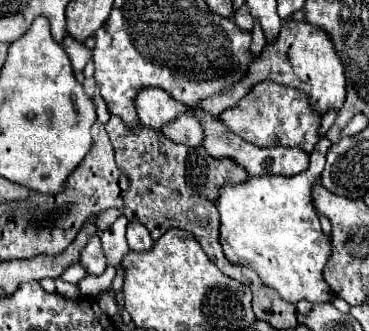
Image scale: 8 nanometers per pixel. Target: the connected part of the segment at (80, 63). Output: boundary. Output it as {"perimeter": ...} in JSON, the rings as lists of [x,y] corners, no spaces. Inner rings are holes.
{"perimeter":[[[66,34],[66,36],[64,36],[62,46],[64,46],[64,50],[68,52],[68,56],[70,56],[70,60],[72,60],[74,70],[76,70],[76,72],[82,72],[82,70],[84,70],[84,66],[86,66],[86,62],[92,58],[92,52],[90,52],[82,42],[74,40],[70,34]]]}

